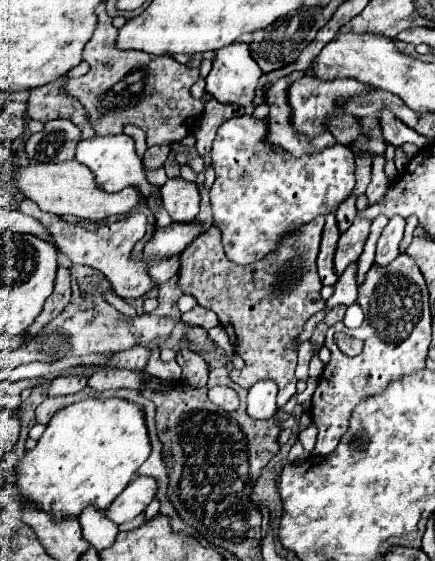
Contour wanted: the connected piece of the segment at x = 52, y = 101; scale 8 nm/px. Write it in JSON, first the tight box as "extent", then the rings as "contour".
{"extent":[28,76,96,138],"contour":[[[60,76],[58,80],[32,88],[28,98],[28,116],[32,120],[48,122],[56,118],[66,118],[82,128],[82,138],[92,138],[96,134],[86,108],[64,90],[68,76]]]}

